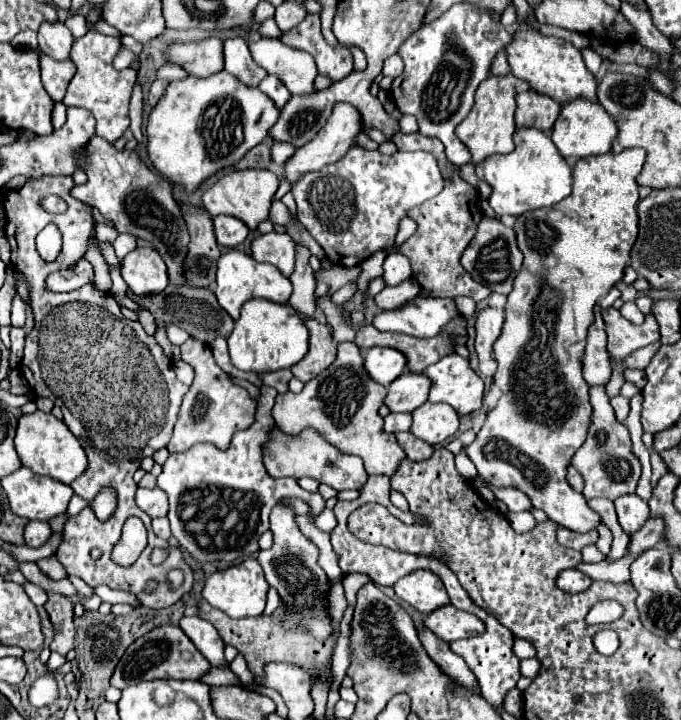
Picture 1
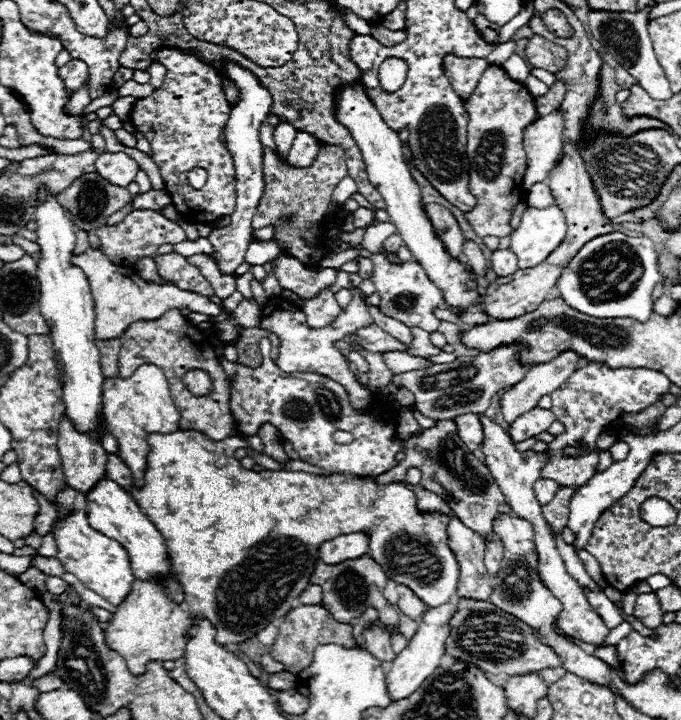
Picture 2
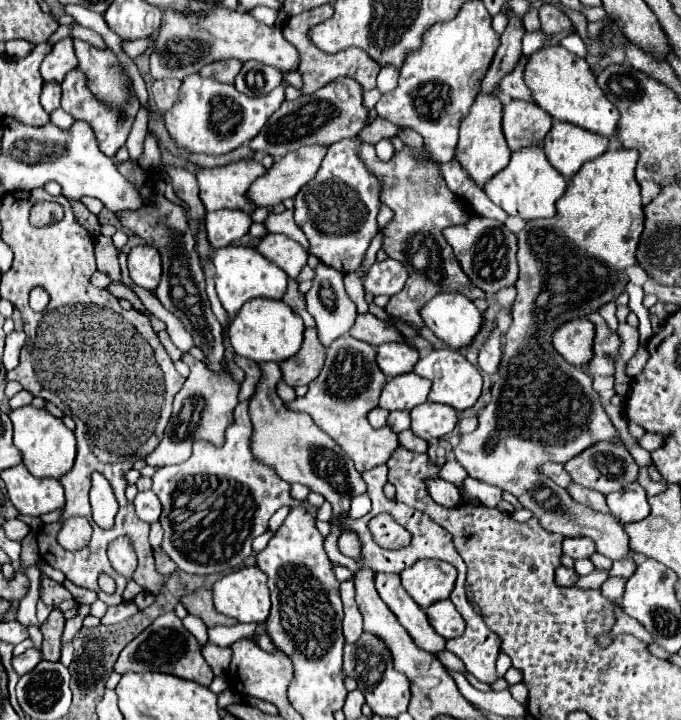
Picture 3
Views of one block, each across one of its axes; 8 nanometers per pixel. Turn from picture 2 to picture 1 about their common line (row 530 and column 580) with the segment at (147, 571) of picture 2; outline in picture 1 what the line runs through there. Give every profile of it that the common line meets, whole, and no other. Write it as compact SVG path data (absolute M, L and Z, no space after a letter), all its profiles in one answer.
M574 100L574 102L562 106L562 112L554 124L550 138L556 144L560 156L572 162L572 160L600 156L600 154L610 152L616 132L618 132L618 128L616 128L614 120L608 116L608 112L602 108L602 104L586 104L586 100Z

